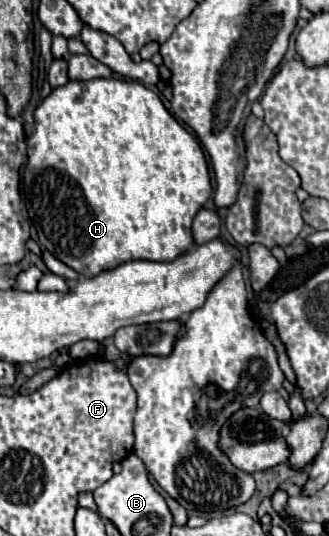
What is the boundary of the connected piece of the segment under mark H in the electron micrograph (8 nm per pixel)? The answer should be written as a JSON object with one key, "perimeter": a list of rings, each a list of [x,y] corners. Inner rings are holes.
{"perimeter":[[[91,79],[91,81],[69,81],[67,85],[53,89],[51,95],[35,109],[35,133],[27,139],[27,157],[29,161],[23,173],[23,199],[29,209],[31,223],[37,229],[39,243],[53,257],[57,257],[77,273],[95,277],[99,275],[99,271],[109,271],[111,267],[123,265],[131,259],[171,261],[195,245],[191,233],[193,219],[213,193],[209,167],[197,139],[173,119],[173,115],[163,107],[161,99],[143,83],[125,81],[125,79]]]}

